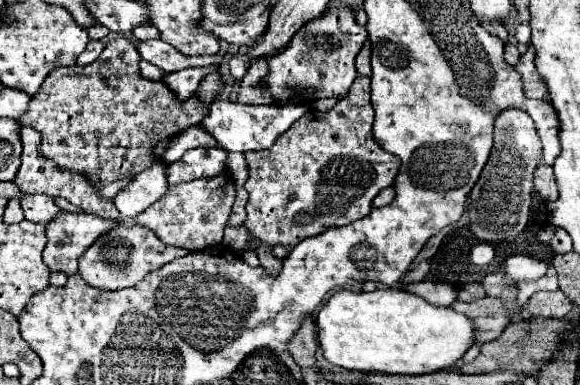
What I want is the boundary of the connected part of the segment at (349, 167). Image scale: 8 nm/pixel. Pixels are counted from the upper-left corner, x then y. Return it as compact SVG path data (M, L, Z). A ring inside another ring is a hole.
M358 77L358 79L352 83L348 95L346 95L344 99L340 99L328 113L320 113L320 111L316 111L316 109L310 109L310 111L306 111L306 115L302 115L284 135L280 135L280 137L276 139L276 143L274 143L270 149L244 153L246 165L248 165L248 181L246 181L244 189L246 189L248 195L250 195L248 205L246 205L248 217L246 217L244 225L250 229L250 233L252 233L256 245L270 245L270 247L274 247L274 245L290 245L290 247L294 247L294 245L298 245L298 243L300 243L302 239L306 239L306 237L320 235L320 233L324 233L324 231L330 229L330 227L344 227L344 225L350 225L350 223L354 223L354 221L366 217L366 215L372 211L372 199L378 195L380 189L384 189L384 187L388 187L388 185L394 183L394 177L396 177L396 173L398 173L398 169L400 169L400 159L394 157L394 155L390 155L390 153L386 153L386 151L374 141L374 137L372 137L372 121L374 121L374 109L372 109L372 105L370 105L370 79L368 79L368 77Z

